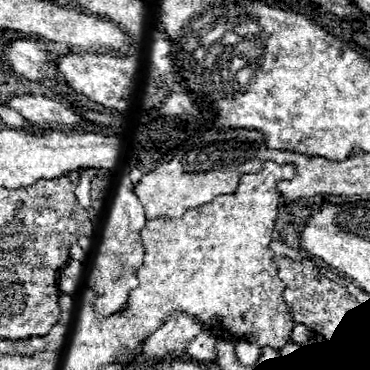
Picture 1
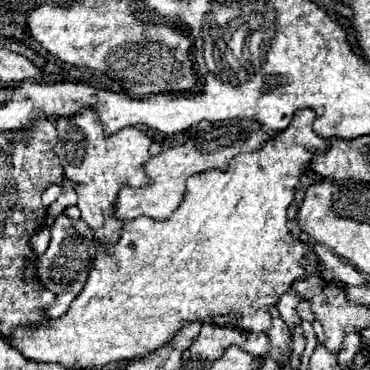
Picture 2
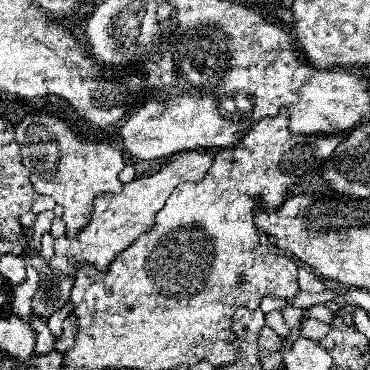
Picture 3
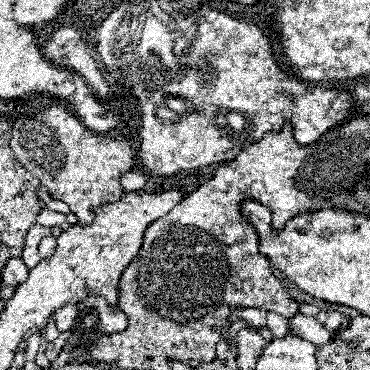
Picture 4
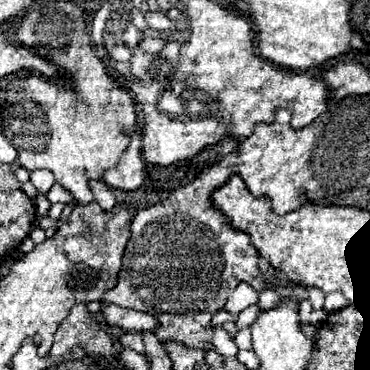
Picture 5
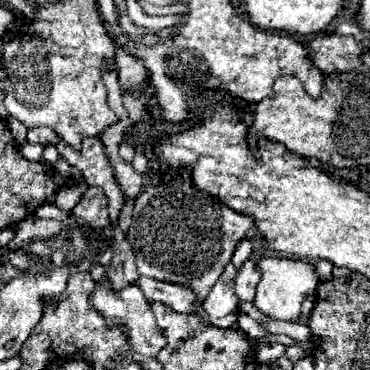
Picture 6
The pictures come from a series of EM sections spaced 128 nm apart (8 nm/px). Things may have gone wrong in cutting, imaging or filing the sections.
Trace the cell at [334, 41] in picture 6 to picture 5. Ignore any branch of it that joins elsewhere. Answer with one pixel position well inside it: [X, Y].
[347, 79]

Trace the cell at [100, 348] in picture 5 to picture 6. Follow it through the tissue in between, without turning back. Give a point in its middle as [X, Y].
[71, 330]

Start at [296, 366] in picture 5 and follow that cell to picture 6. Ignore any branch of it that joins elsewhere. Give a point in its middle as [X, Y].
[285, 284]

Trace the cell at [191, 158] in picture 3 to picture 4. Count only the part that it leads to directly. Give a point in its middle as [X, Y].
[89, 261]

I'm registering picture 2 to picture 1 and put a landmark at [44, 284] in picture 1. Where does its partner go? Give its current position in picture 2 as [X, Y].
[23, 247]

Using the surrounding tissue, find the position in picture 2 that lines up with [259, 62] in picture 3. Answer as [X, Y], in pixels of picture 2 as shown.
[291, 44]

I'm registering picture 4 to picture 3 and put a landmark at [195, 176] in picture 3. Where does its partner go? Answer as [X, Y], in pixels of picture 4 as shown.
[201, 193]

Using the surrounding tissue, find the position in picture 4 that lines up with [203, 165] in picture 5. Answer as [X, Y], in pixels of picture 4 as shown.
[206, 170]

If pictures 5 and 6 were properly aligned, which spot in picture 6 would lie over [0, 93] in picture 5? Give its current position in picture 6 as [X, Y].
[9, 61]

